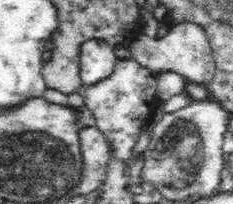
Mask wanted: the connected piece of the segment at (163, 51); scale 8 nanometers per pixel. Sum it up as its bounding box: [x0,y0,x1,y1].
[129,22,216,86]

